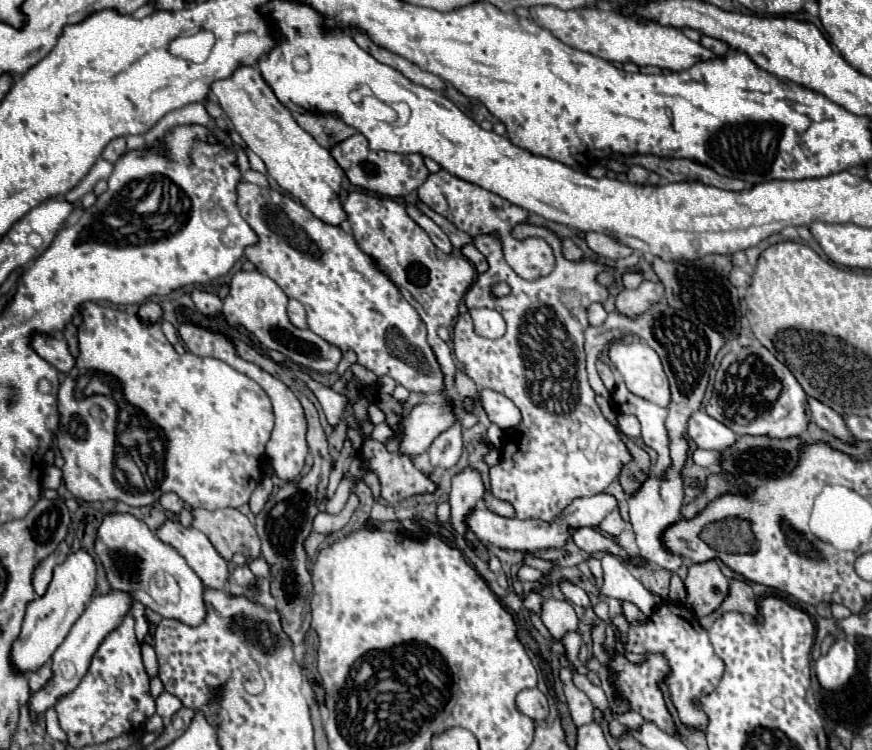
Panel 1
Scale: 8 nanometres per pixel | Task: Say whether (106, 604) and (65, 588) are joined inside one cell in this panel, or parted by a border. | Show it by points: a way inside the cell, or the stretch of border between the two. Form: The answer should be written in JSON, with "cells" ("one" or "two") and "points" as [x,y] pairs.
{"cells":"two","points":[[49,663],[54,652],[64,642],[72,626],[84,613],[86,606],[90,603],[93,596]]}

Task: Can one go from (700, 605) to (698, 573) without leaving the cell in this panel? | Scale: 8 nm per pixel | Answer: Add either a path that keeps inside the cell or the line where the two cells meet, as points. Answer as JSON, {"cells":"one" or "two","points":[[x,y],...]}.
{"cells":"one","points":[[696,589]]}

